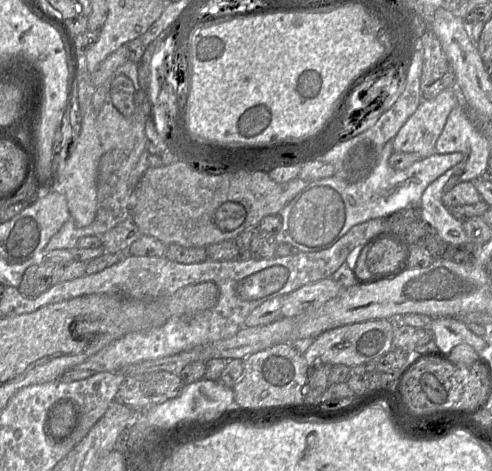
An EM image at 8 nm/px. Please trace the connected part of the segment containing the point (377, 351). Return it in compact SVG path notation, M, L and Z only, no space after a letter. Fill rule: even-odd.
M391 319L357 322L324 331L316 338L303 354L307 364L343 364L348 367L364 364L379 358L393 349L392 339L395 323Z

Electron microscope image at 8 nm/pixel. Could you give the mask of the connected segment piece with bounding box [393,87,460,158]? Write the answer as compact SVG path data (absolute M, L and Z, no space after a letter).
M455 87L442 90L432 99L422 99L393 138L394 152L416 153L421 158L436 153L435 144L447 117L459 103L460 95Z

